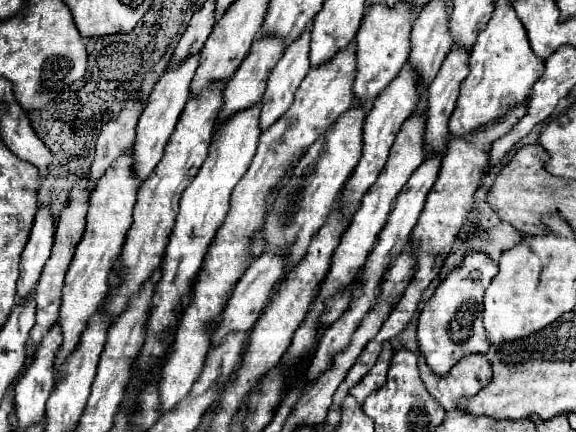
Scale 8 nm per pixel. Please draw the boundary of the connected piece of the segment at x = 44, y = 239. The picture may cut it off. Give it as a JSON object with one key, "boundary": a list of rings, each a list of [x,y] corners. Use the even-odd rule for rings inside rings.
{"boundary":[[[41,206],[35,214],[35,222],[29,232],[27,246],[21,254],[21,276],[17,280],[17,298],[27,298],[37,286],[41,268],[49,260],[49,252],[53,246],[53,234],[55,234],[53,212]]]}

